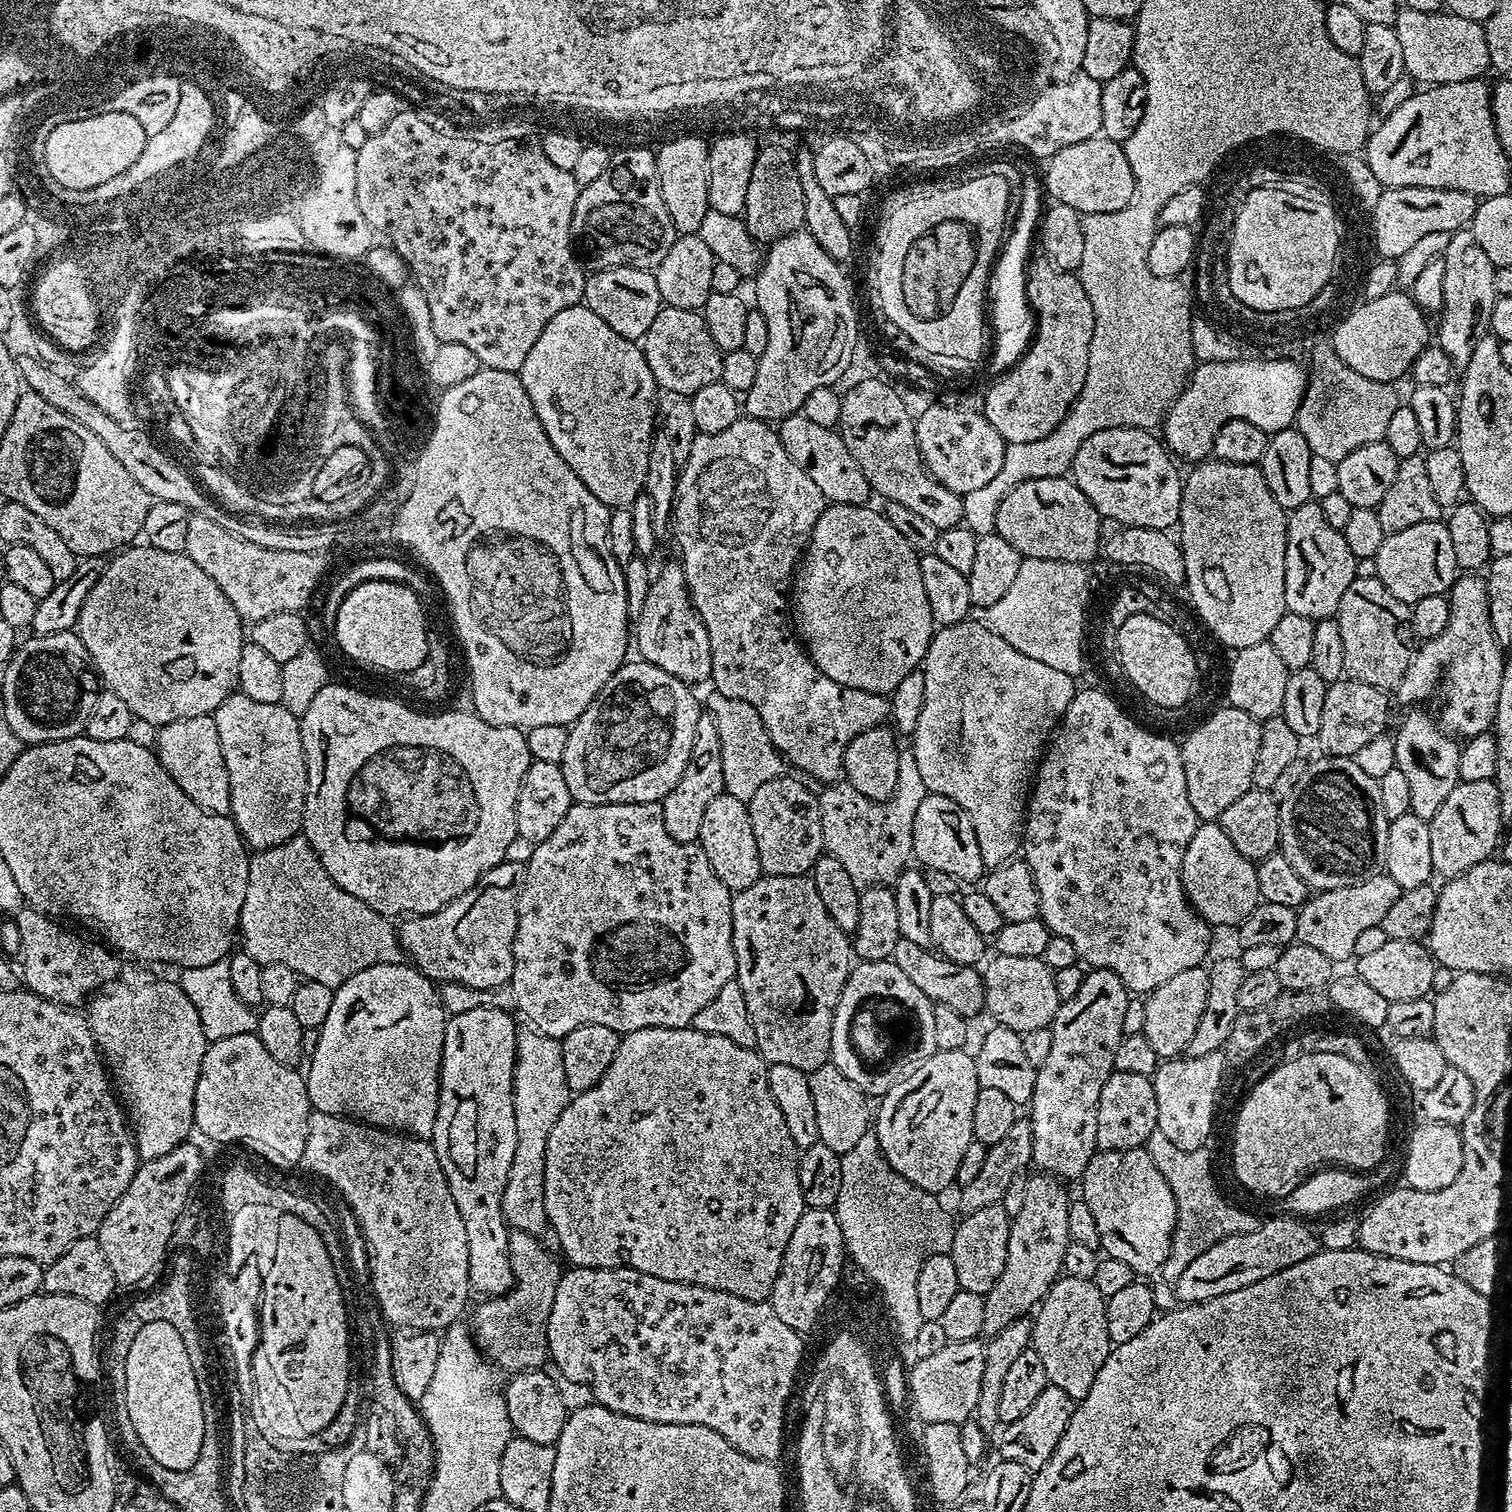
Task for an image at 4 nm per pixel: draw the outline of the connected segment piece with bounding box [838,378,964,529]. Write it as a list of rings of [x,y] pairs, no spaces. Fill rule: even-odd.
[[[887,379],[860,380],[847,393],[841,395],[842,414],[838,431],[842,442],[846,442],[846,450],[854,456],[854,462],[862,466],[862,474],[866,474],[866,482],[873,493],[890,502],[898,502],[902,506],[914,510],[922,518],[927,518],[935,528],[945,529],[959,525],[964,519],[963,495],[951,492],[942,486],[928,473],[920,458],[920,448],[916,445],[916,421],[914,412],[908,409],[908,404],[891,388],[893,385]]]

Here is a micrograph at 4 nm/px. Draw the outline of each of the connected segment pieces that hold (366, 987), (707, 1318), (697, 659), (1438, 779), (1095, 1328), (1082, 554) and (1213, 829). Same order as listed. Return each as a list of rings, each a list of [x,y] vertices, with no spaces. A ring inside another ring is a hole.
[[[375,964],[358,974],[354,974],[347,982],[334,991],[334,1002],[330,1005],[330,1014],[326,1022],[319,1028],[320,1041],[318,1050],[310,1057],[307,1065],[306,1083],[308,1097],[313,1109],[322,1114],[346,1116],[354,1120],[372,1125],[374,1128],[383,1128],[401,1134],[415,1136],[417,1140],[431,1141],[434,1122],[438,1118],[438,1102],[440,1101],[440,1059],[444,1049],[444,1022],[446,1013],[444,1005],[440,1003],[440,994],[437,985],[421,974],[419,968],[403,964]]]
[[[569,1267],[567,1271],[561,1275],[558,1282],[558,1290],[554,1290],[554,1306],[550,1310],[550,1318],[548,1319],[548,1354],[551,1363],[556,1363],[555,1371],[561,1377],[565,1376],[572,1384],[588,1384],[588,1388],[592,1391],[591,1399],[597,1404],[606,1406],[610,1410],[614,1410],[618,1414],[626,1414],[630,1418],[638,1418],[646,1422],[658,1422],[659,1424],[697,1424],[698,1426],[706,1426],[710,1430],[714,1430],[718,1434],[722,1434],[722,1438],[726,1438],[726,1442],[730,1442],[730,1446],[734,1446],[742,1454],[746,1454],[755,1460],[767,1460],[769,1462],[779,1461],[780,1447],[784,1444],[784,1407],[788,1404],[788,1399],[792,1396],[792,1387],[796,1384],[796,1371],[800,1368],[800,1359],[804,1356],[804,1344],[801,1333],[796,1332],[790,1326],[786,1326],[786,1322],[782,1322],[782,1318],[778,1318],[778,1314],[774,1314],[771,1303],[763,1300],[747,1300],[746,1298],[738,1298],[734,1294],[726,1294],[722,1290],[714,1290],[713,1288],[703,1288],[697,1284],[683,1284],[682,1282],[670,1282],[666,1278],[654,1278],[650,1274],[642,1274],[633,1268],[577,1268]]]
[[[678,562],[662,565],[660,573],[656,572],[651,577],[645,602],[634,620],[634,648],[640,651],[637,652],[639,659],[674,674],[674,678],[689,686],[696,686],[699,680],[707,681],[711,677],[710,638],[692,604],[686,574]]]
[[[1418,712],[1409,716],[1411,717],[1394,736],[1396,767],[1409,780],[1411,812],[1420,819],[1430,821],[1460,781],[1461,747],[1451,735],[1441,732],[1435,721],[1422,718]]]
[[[1061,1275],[1035,1309],[1036,1321],[1031,1321],[1030,1346],[1042,1360],[1049,1384],[1066,1390],[1073,1402],[1090,1394],[1090,1386],[1110,1351],[1106,1334],[1105,1297],[1091,1279]]]
[[[1067,475],[1051,476],[1050,478],[1034,478],[1014,486],[1002,498],[996,515],[995,535],[1006,538],[1014,550],[1020,552],[1024,558],[1042,558],[1043,560],[1061,560],[1062,562],[1074,562],[1087,565],[1097,559],[1102,548],[1102,517],[1086,494],[1077,487],[1076,481]]]
[[[1216,822],[1197,823],[1194,834],[1190,838],[1190,846],[1186,846],[1186,854],[1182,858],[1180,881],[1189,904],[1196,909],[1203,920],[1207,920],[1212,926],[1217,926],[1216,924],[1239,926],[1256,909],[1256,905],[1261,903],[1256,864],[1242,854],[1238,854],[1238,846],[1230,842],[1226,830]]]

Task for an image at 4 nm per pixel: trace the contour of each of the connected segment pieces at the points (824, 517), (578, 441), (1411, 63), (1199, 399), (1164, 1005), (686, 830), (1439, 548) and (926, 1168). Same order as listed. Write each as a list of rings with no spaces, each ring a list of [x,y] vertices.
[[[828,504],[824,512],[814,522],[814,530],[808,539],[808,547],[802,553],[802,559],[794,573],[794,579],[790,585],[790,620],[794,625],[794,631],[804,650],[814,662],[814,666],[826,678],[834,678],[842,686],[850,686],[867,692],[879,692],[891,694],[902,682],[902,678],[913,675],[921,667],[925,654],[928,652],[928,643],[932,641],[934,625],[930,614],[930,602],[926,602],[926,590],[922,587],[922,570],[920,569],[920,556],[916,549],[890,526],[890,522],[884,517],[883,511],[868,508],[864,504]]]
[[[579,303],[566,310],[558,310],[558,314],[554,314],[554,318],[550,318],[550,322],[546,322],[546,330],[542,330],[538,342],[534,342],[534,350],[530,350],[530,354],[526,354],[526,362],[520,367],[518,375],[526,394],[530,394],[530,402],[534,406],[534,414],[538,418],[538,422],[542,422],[542,430],[546,430],[546,434],[550,438],[554,450],[558,450],[562,462],[566,462],[566,466],[570,466],[570,470],[574,470],[574,474],[578,474],[578,478],[582,478],[586,490],[590,490],[590,494],[594,494],[594,498],[598,498],[598,502],[607,504],[609,509],[631,506],[634,498],[638,498],[638,494],[644,490],[646,462],[650,462],[650,446],[654,435],[654,425],[658,420],[656,379],[654,374],[650,374],[650,366],[644,357],[643,347],[637,341],[622,338],[622,334],[610,330],[610,326],[606,326],[606,322],[602,322],[602,318],[598,318],[598,314],[594,314],[583,303]]]
[[[1401,7],[1393,24],[1402,51],[1407,77],[1415,83],[1431,86],[1483,77],[1489,69],[1489,47],[1481,21],[1460,18],[1449,12],[1423,14],[1422,11]]]
[[[1210,360],[1200,362],[1193,367],[1185,385],[1180,389],[1179,396],[1172,401],[1171,407],[1162,420],[1162,439],[1171,455],[1181,461],[1200,462],[1211,453],[1214,438],[1222,426],[1231,420],[1254,422],[1258,430],[1269,434],[1293,427],[1296,411],[1304,401],[1306,372],[1292,360]]]
[[[1190,967],[1189,970],[1174,974],[1173,978],[1149,993],[1145,999],[1146,1017],[1143,1022],[1143,1034],[1162,1060],[1175,1059],[1185,1053],[1187,1045],[1196,1032],[1200,1016],[1210,999],[1208,993],[1210,983],[1212,978],[1205,967]]]
[[[701,711],[698,726],[694,734],[694,746],[690,750],[690,762],[686,762],[686,770],[682,770],[682,778],[666,794],[662,801],[664,809],[662,818],[666,822],[666,834],[674,838],[674,842],[695,844],[700,839],[702,830],[702,813],[714,798],[724,791],[724,775],[722,774],[722,744],[718,742],[718,726],[711,712]]]
[[[1440,520],[1418,522],[1418,526],[1387,533],[1375,559],[1376,579],[1384,583],[1394,598],[1409,606],[1429,594],[1445,595],[1458,575],[1458,557],[1450,542],[1447,523]]]
[[[937,1050],[911,1070],[905,1071],[888,1092],[879,1097],[874,1108],[874,1131],[886,1162],[890,1162],[892,1169],[906,1178],[906,1182],[914,1182],[914,1186],[927,1192],[940,1194],[943,1188],[955,1185],[962,1154],[966,1154],[966,1146],[970,1146],[974,1139],[974,1098],[978,1098],[980,1088],[976,1061],[968,1050]]]

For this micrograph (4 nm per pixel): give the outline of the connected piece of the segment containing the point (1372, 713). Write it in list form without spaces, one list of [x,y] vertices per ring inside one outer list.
[[[1341,678],[1335,684],[1328,685],[1326,702],[1322,702],[1322,722],[1318,725],[1318,734],[1314,744],[1326,756],[1356,757],[1358,750],[1366,746],[1373,738],[1385,735],[1388,724],[1388,700],[1385,689],[1366,686],[1351,678]]]

